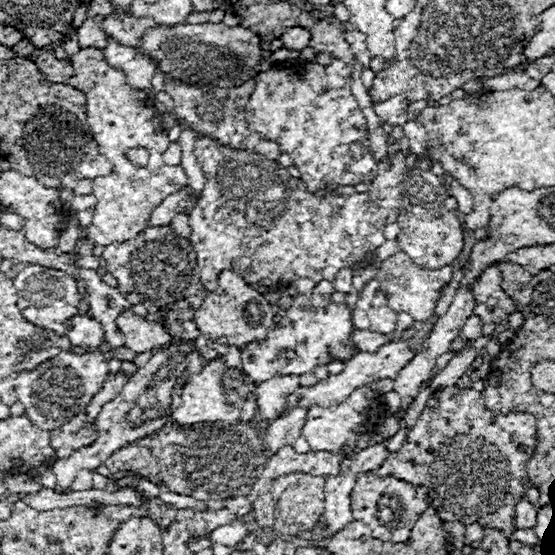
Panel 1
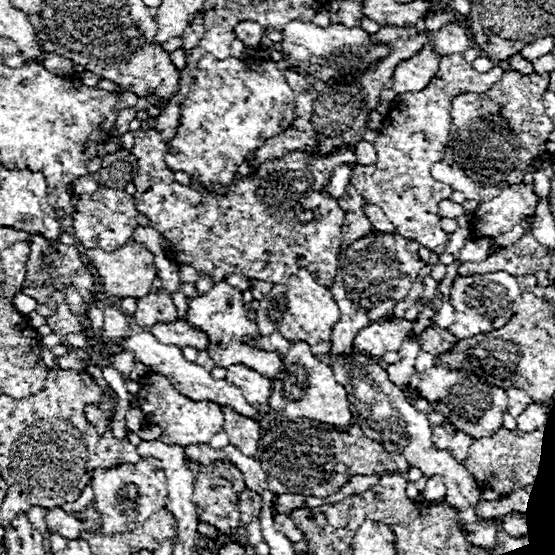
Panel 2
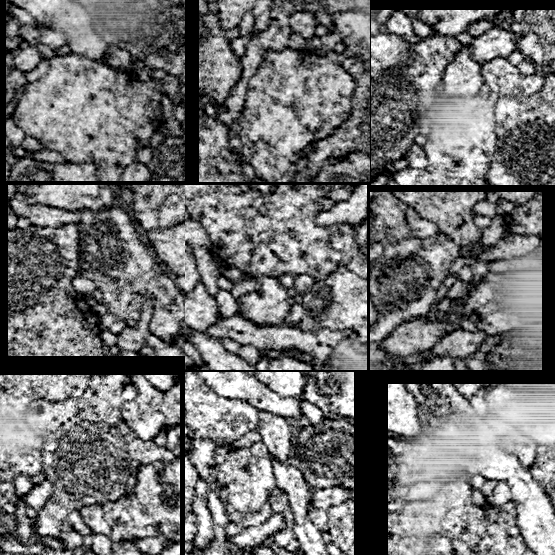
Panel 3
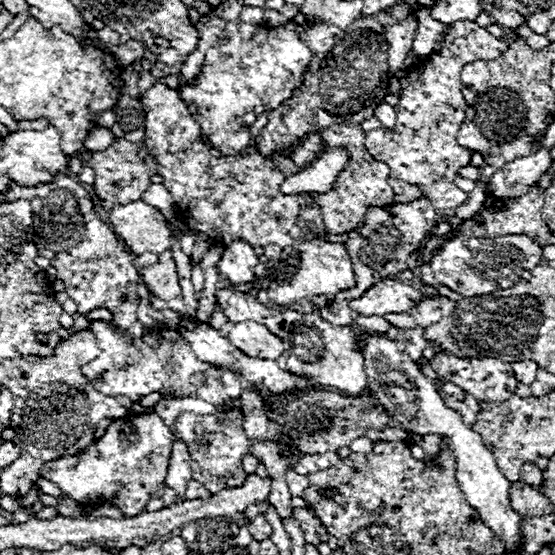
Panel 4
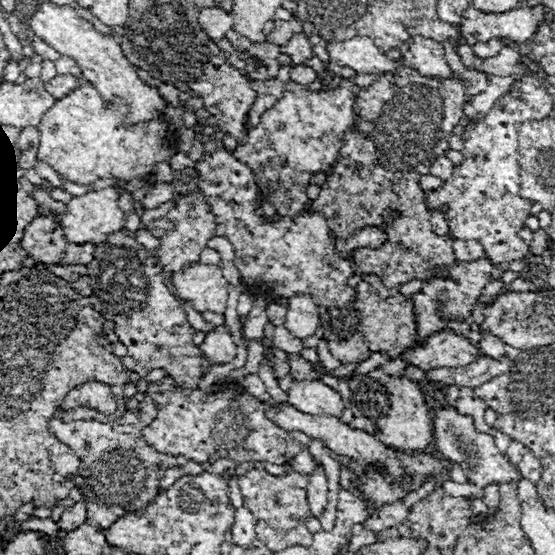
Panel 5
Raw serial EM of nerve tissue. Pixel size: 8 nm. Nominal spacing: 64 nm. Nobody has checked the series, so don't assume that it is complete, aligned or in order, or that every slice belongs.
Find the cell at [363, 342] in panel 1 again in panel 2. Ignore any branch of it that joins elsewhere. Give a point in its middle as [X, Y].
[178, 333]

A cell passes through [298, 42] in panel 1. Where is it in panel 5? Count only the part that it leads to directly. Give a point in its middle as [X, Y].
[300, 49]

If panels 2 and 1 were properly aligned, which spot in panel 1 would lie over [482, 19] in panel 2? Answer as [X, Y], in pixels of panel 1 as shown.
[66, 12]

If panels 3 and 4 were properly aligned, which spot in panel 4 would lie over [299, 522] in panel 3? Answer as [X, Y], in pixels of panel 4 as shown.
[273, 487]

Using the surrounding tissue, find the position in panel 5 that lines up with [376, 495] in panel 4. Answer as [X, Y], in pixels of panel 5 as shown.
[439, 550]

